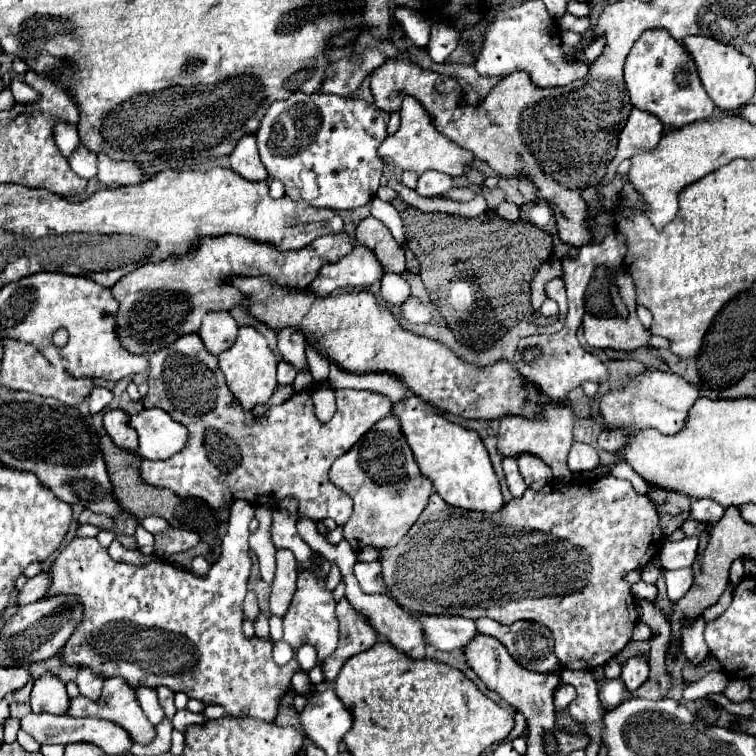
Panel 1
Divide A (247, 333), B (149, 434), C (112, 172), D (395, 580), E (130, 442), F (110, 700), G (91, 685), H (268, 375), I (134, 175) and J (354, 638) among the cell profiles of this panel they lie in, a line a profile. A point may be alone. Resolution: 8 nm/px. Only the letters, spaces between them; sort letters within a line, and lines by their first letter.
A H
B
C I
D
E
F
G
J

